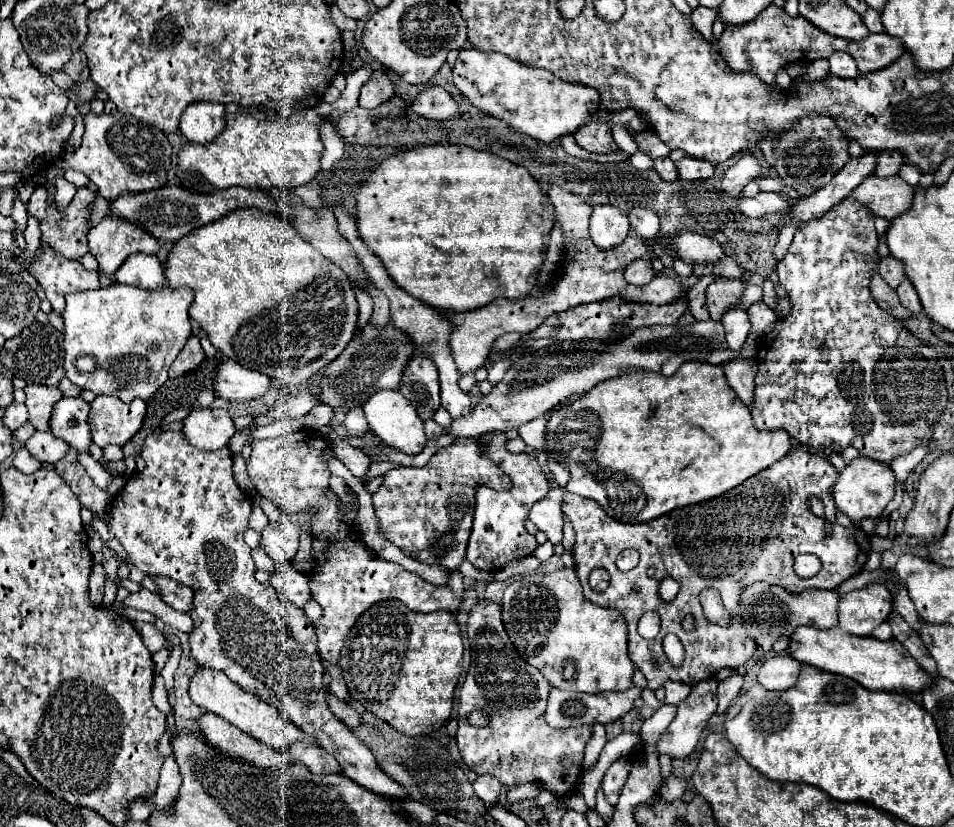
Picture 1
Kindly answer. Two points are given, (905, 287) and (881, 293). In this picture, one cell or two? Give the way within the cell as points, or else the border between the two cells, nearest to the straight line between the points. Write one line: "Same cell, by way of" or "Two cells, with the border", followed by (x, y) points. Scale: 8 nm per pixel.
Two cells, with the border (896, 289), (897, 296), (899, 297), (901, 304), (909, 312), (912, 312), (912, 315)

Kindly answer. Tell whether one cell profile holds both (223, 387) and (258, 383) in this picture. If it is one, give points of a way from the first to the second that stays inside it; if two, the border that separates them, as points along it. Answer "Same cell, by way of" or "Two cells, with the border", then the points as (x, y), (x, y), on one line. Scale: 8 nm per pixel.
Same cell, by way of (240, 387)

